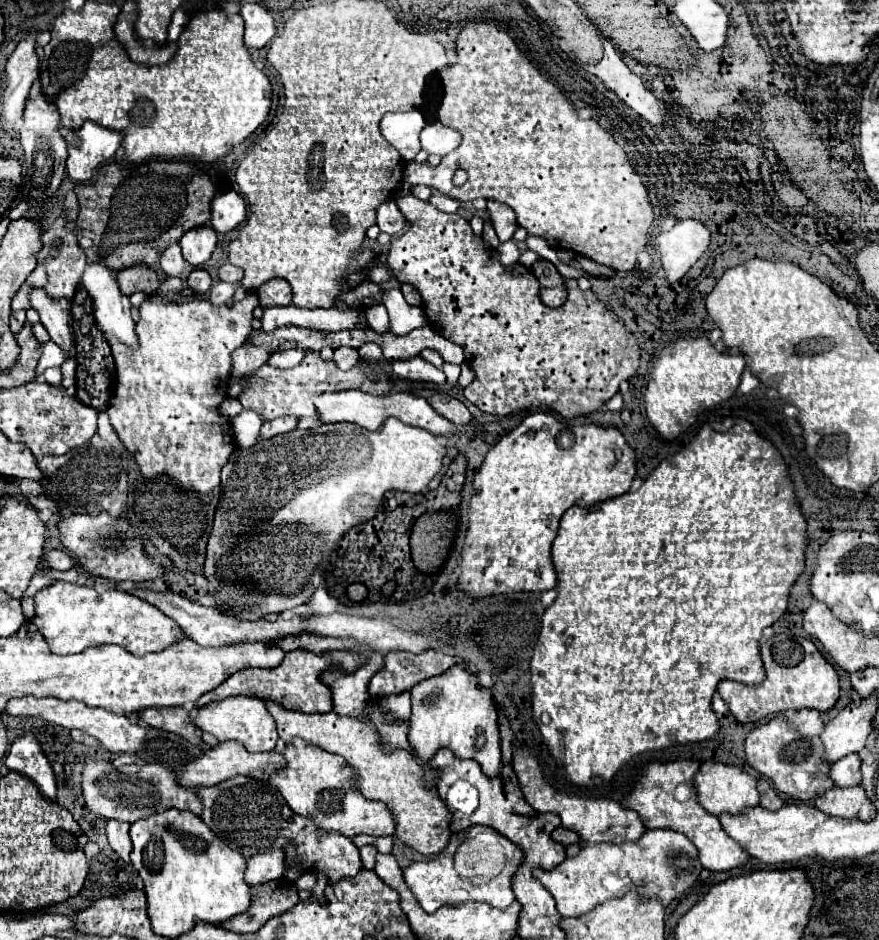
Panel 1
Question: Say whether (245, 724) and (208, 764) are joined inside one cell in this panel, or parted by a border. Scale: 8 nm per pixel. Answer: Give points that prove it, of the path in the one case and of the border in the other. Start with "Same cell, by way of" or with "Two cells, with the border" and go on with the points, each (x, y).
Two cells, with the border (220, 742), (230, 740), (238, 741), (240, 744), (243, 744), (249, 751), (252, 752), (265, 752), (277, 749)

